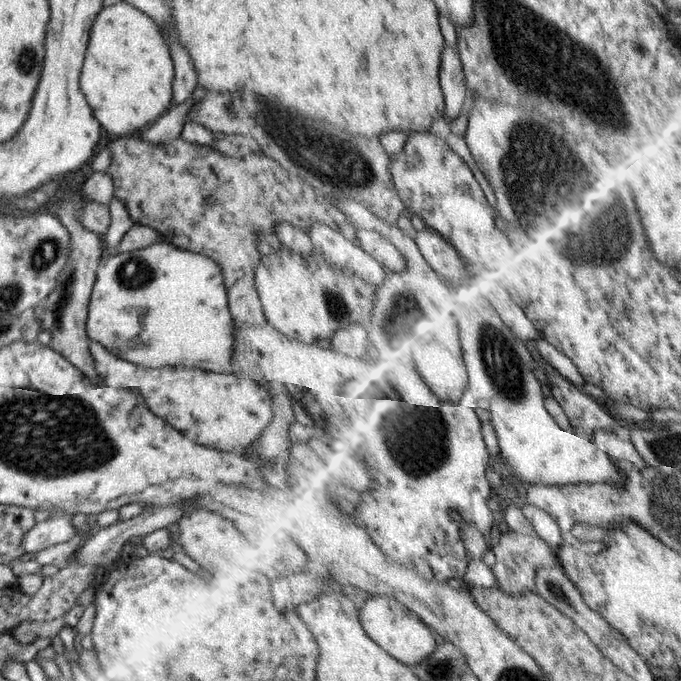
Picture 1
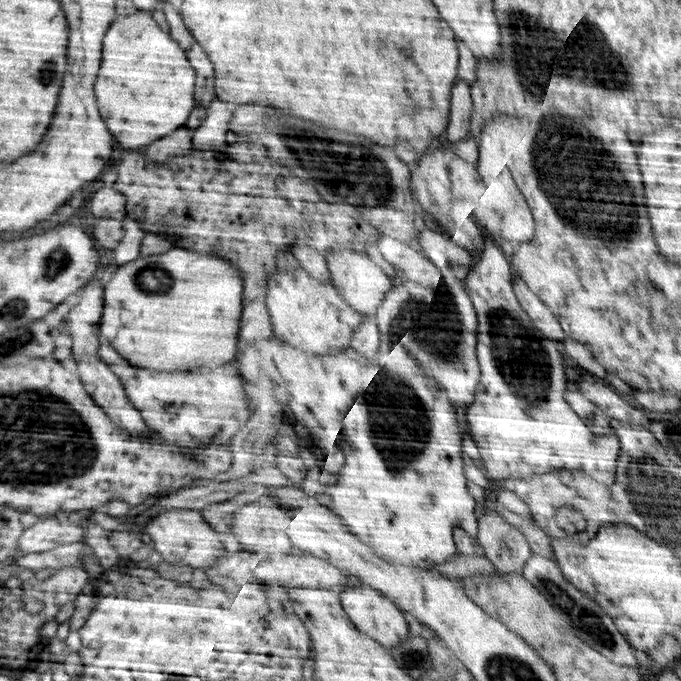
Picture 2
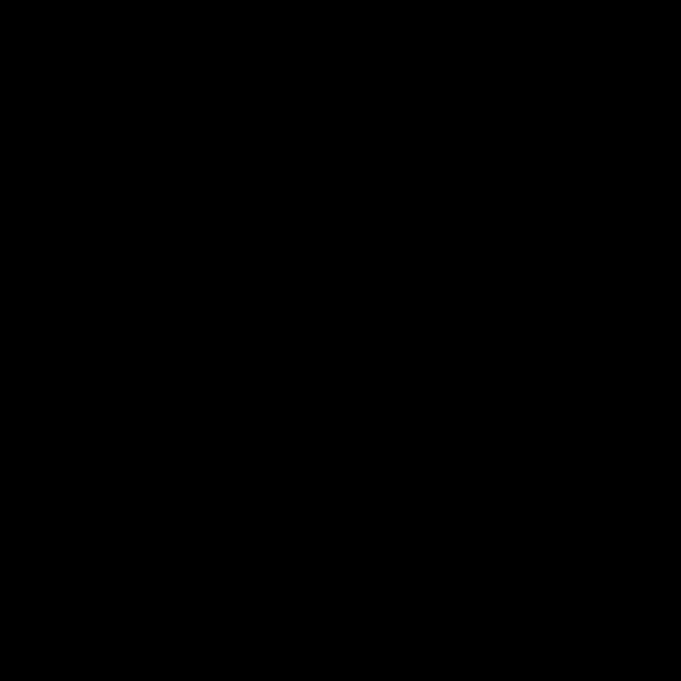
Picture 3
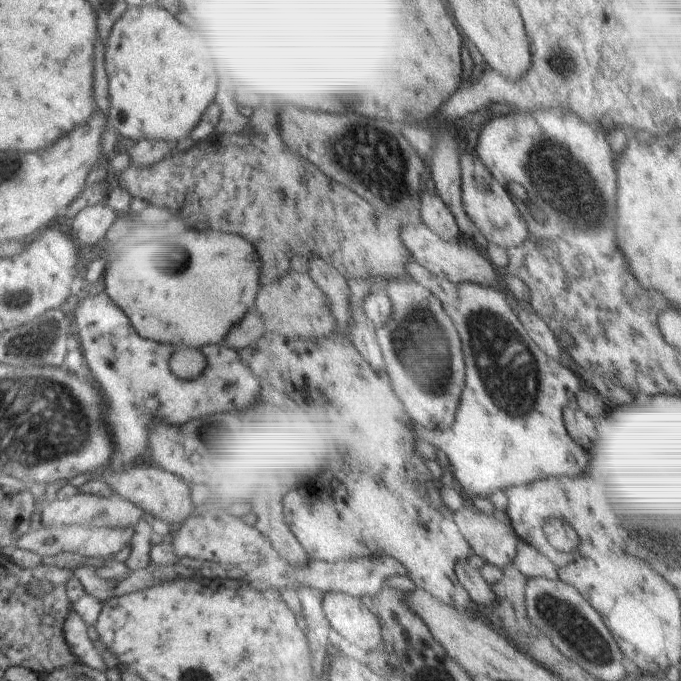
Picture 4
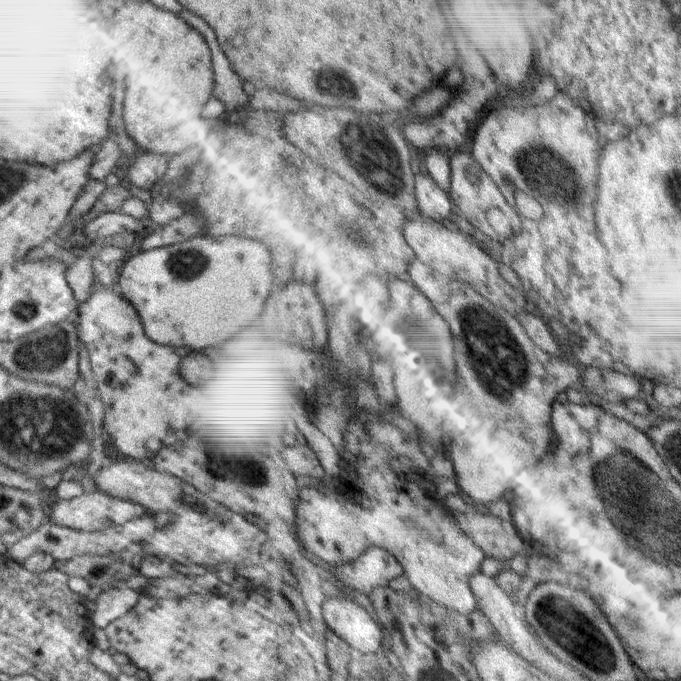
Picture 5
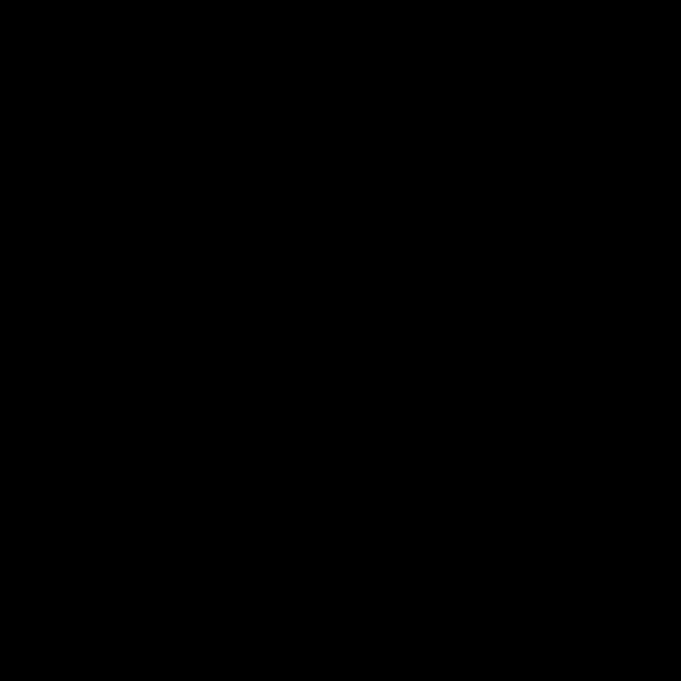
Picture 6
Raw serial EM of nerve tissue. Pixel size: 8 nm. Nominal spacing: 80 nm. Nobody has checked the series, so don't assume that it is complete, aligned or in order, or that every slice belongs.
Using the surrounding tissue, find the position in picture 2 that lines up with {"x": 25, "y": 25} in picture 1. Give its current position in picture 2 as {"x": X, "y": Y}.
{"x": 38, "y": 35}

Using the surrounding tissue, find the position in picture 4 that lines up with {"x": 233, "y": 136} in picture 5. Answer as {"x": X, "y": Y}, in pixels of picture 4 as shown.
{"x": 242, "y": 141}

